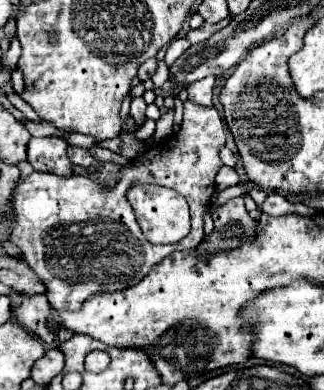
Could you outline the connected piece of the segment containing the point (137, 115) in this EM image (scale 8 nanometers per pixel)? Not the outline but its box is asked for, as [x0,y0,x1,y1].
[130,97,146,121]

